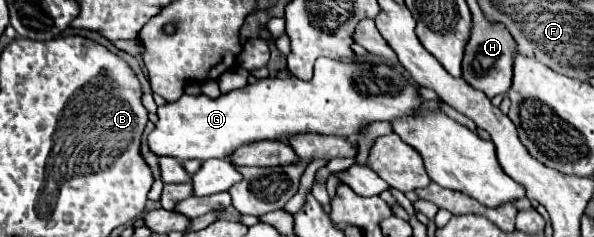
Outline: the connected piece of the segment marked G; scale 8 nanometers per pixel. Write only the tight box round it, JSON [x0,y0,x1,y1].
[149,57,525,207]

